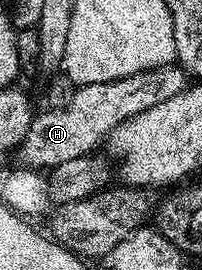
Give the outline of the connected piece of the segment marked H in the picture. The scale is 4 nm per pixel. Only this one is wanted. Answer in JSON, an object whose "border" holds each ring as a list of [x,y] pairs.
{"border":[[[179,65],[160,66],[157,70],[143,70],[134,76],[119,78],[113,82],[103,82],[102,84],[86,84],[85,86],[76,86],[72,92],[72,98],[65,106],[47,108],[33,117],[32,123],[28,126],[26,136],[20,139],[18,155],[20,154],[19,165],[24,168],[51,168],[66,164],[66,160],[82,158],[93,153],[96,145],[103,143],[118,124],[178,96],[186,88],[186,74]]]}

